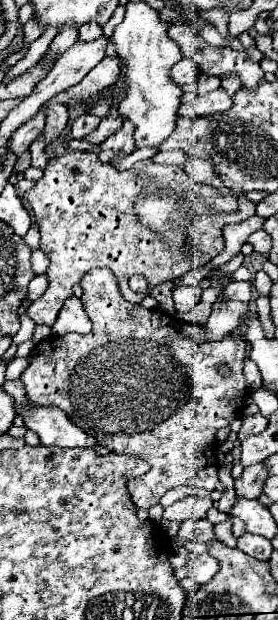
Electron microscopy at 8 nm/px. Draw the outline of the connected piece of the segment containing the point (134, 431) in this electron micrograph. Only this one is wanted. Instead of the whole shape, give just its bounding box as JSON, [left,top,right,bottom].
[21,268,247,510]

